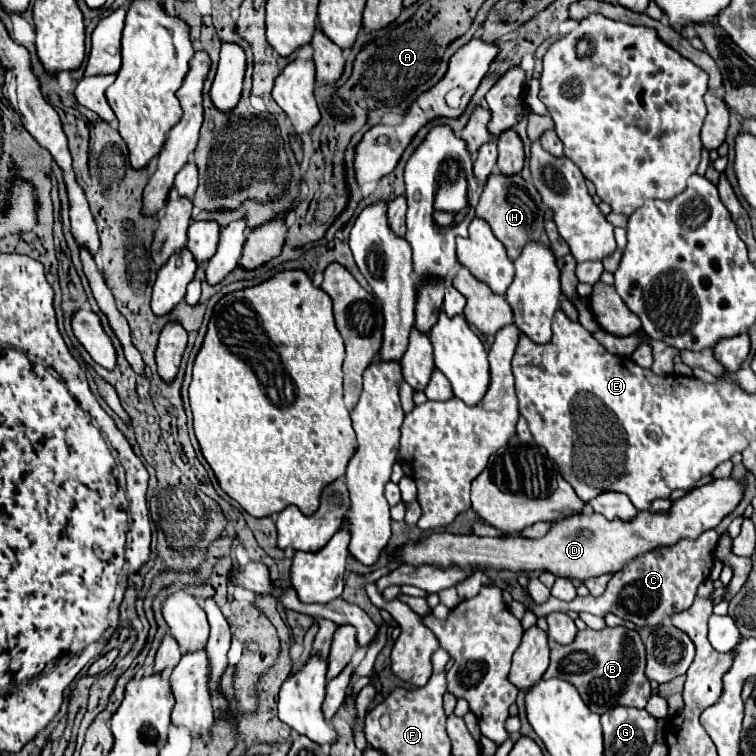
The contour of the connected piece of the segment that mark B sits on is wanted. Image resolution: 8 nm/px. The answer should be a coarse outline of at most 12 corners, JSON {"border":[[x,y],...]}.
{"border":[[628,626],[550,640],[544,678],[574,684],[592,712],[646,706],[646,648]]}

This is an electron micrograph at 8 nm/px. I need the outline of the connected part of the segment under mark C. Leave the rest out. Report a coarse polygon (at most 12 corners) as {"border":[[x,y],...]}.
{"border":[[718,534],[634,558],[600,598],[532,604],[536,616],[614,612],[642,628],[692,606]]}

